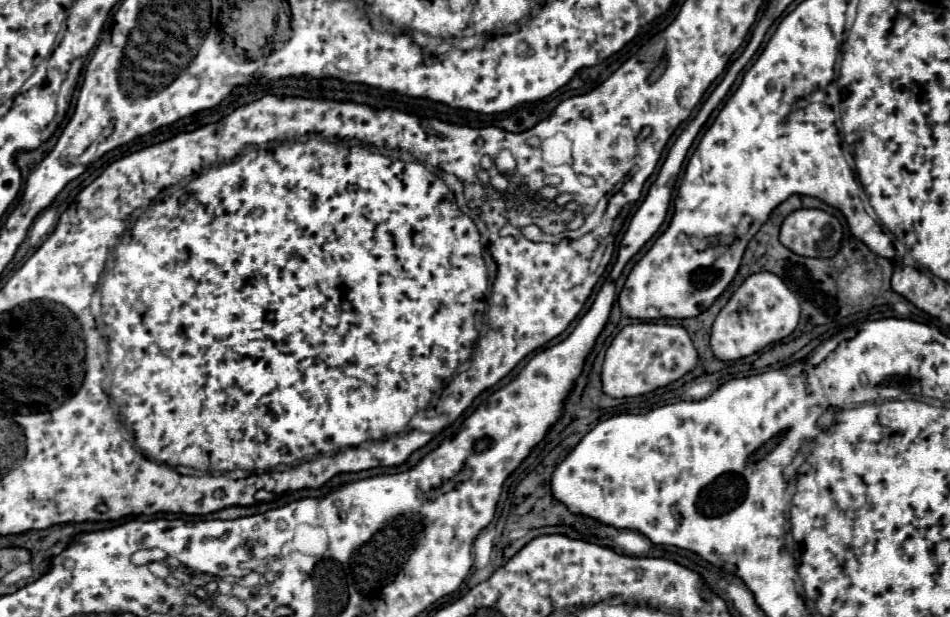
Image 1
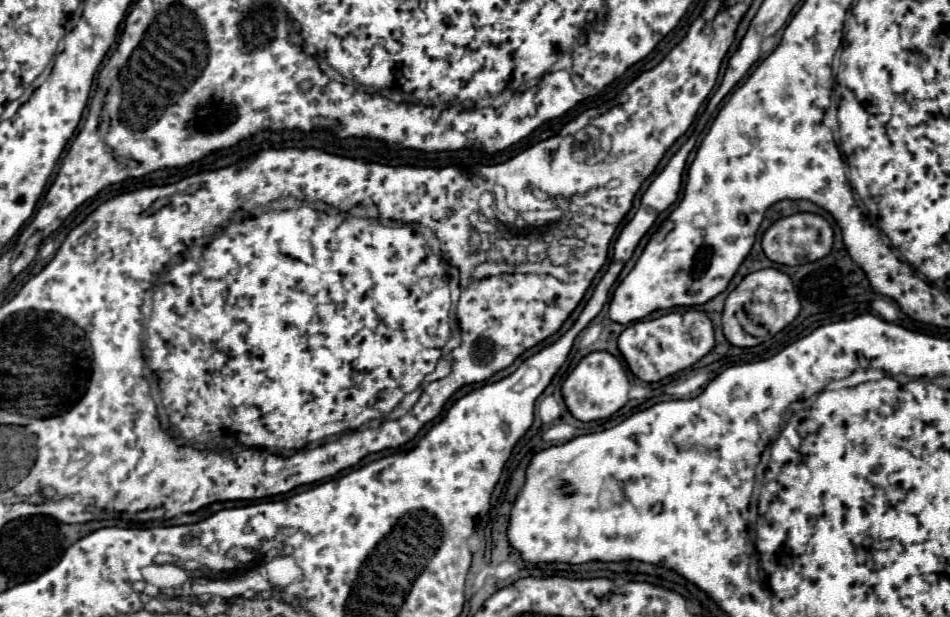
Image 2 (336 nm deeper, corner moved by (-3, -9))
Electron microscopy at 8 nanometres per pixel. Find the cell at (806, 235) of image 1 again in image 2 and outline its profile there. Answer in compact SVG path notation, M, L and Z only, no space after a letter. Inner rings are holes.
M792 214L786 218L776 220L762 236L762 250L764 254L778 264L798 266L804 262L814 262L826 256L832 248L832 228L830 224L818 214Z

